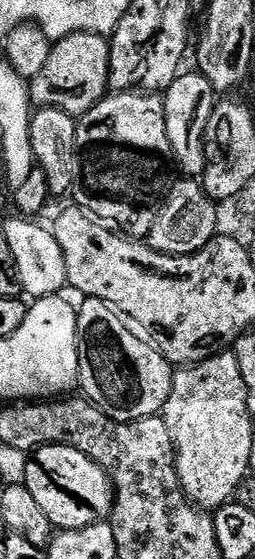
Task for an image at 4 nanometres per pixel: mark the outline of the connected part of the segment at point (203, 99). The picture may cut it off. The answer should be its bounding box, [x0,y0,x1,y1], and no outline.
[163,70,218,177]

